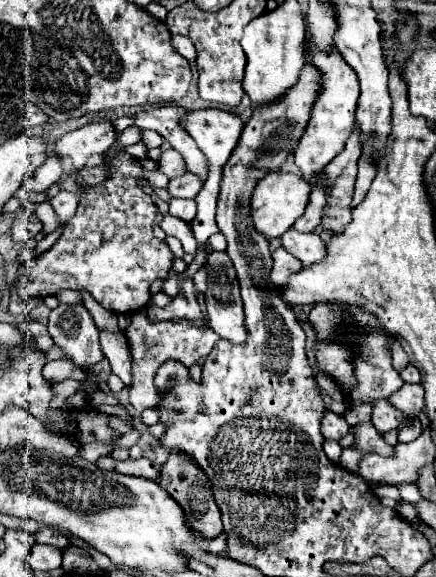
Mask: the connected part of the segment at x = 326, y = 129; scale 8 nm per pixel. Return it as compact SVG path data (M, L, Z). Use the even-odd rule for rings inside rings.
M306 27L306 33L304 33L302 47L304 47L306 59L312 61L312 65L316 65L318 71L320 71L320 95L318 95L314 107L312 107L304 135L300 137L298 147L294 151L296 165L302 169L304 179L312 181L316 177L316 173L322 173L324 167L344 149L344 143L354 129L358 79L356 79L356 73L348 67L348 63L344 63L342 55L336 49L322 51L316 45L312 45L312 37L308 33L308 27Z

